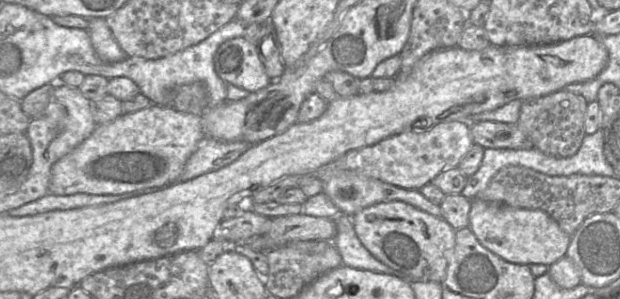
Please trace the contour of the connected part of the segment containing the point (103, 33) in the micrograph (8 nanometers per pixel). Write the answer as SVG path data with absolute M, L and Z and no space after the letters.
M105 18L89 19L87 31L97 56L104 62L120 62L128 57L115 40Z

